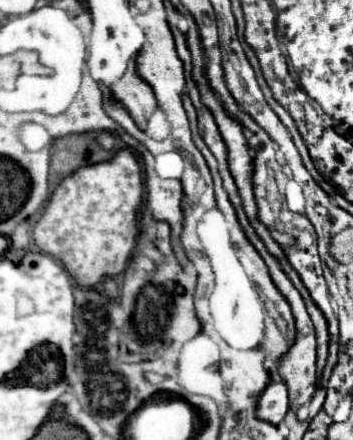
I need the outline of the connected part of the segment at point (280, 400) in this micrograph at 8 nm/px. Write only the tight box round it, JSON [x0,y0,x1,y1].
[256,380,290,424]

